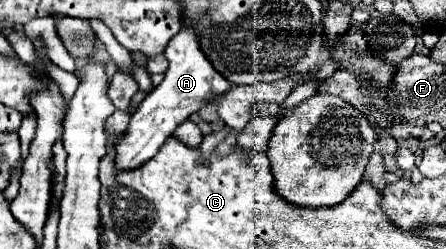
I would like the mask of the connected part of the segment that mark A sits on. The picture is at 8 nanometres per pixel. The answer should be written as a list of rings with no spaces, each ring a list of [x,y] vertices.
[[[196,24],[184,26],[182,32],[178,32],[170,40],[164,56],[170,62],[170,66],[166,70],[166,78],[162,80],[160,86],[156,86],[144,98],[144,102],[132,114],[132,118],[130,118],[128,128],[124,130],[124,134],[114,140],[114,150],[116,150],[114,162],[116,162],[116,170],[134,170],[134,168],[146,164],[160,150],[160,146],[166,142],[166,138],[170,138],[172,132],[192,112],[200,110],[204,104],[208,104],[216,96],[224,94],[224,90],[228,90],[228,86],[232,86],[212,66],[212,62],[202,52],[200,40],[198,40],[198,34],[196,34]]]

